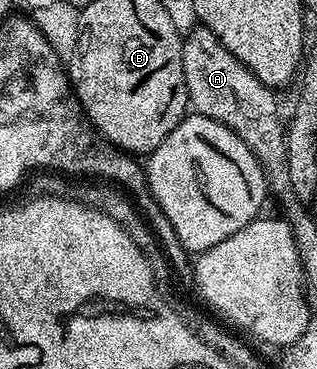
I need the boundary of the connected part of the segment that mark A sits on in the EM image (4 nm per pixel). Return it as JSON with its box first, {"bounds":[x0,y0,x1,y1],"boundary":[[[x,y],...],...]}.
{"bounds":[182,26,291,196],"boundary":[[[197,26],[183,37],[182,66],[188,101],[191,109],[199,116],[212,118],[225,124],[249,147],[260,161],[266,172],[266,182],[271,193],[278,196],[287,195],[291,191],[289,170],[287,170],[286,128],[283,119],[278,116],[278,104],[275,91],[264,86],[262,82],[239,59],[235,58],[219,39],[207,28]]]}

